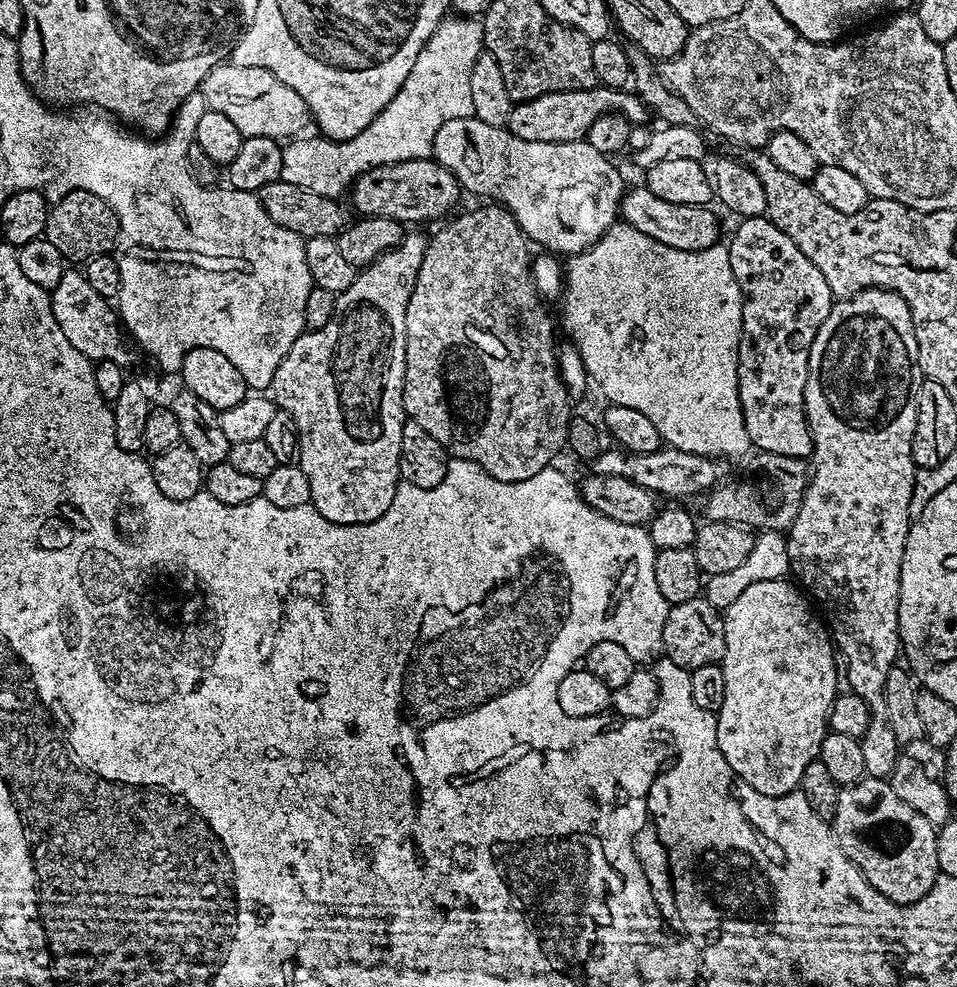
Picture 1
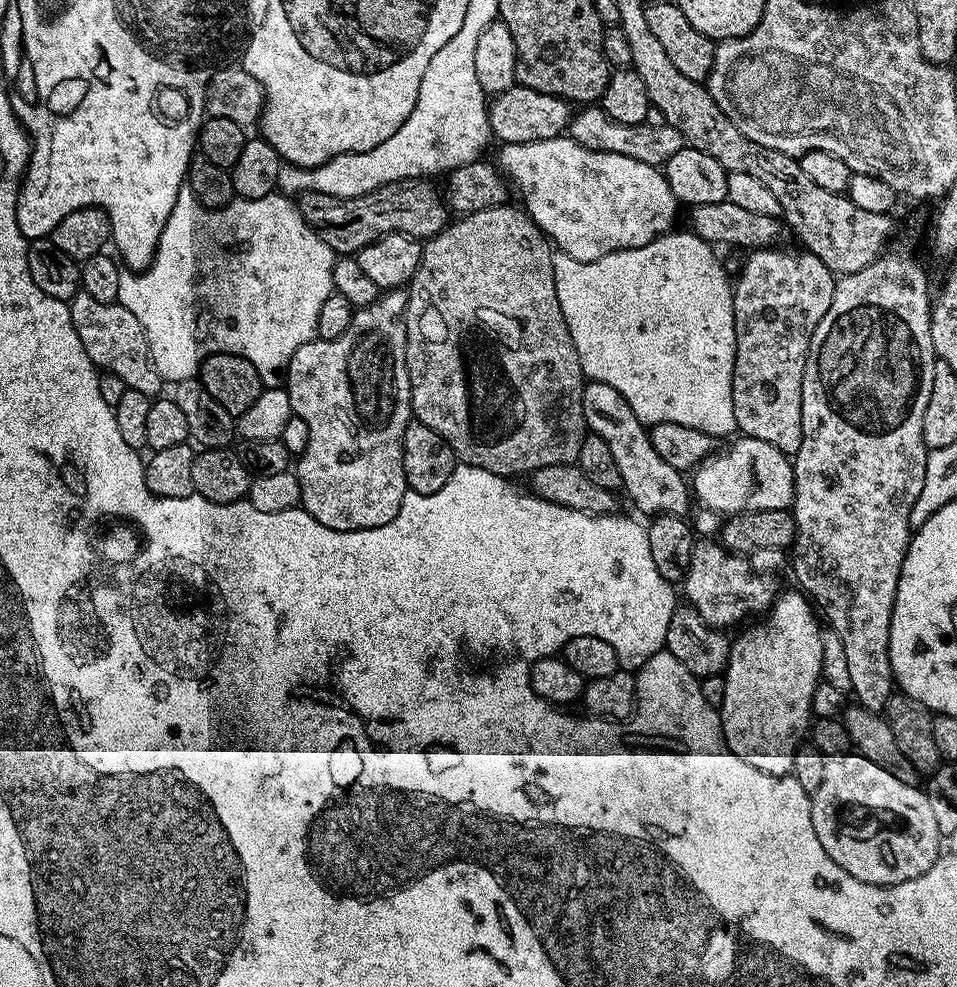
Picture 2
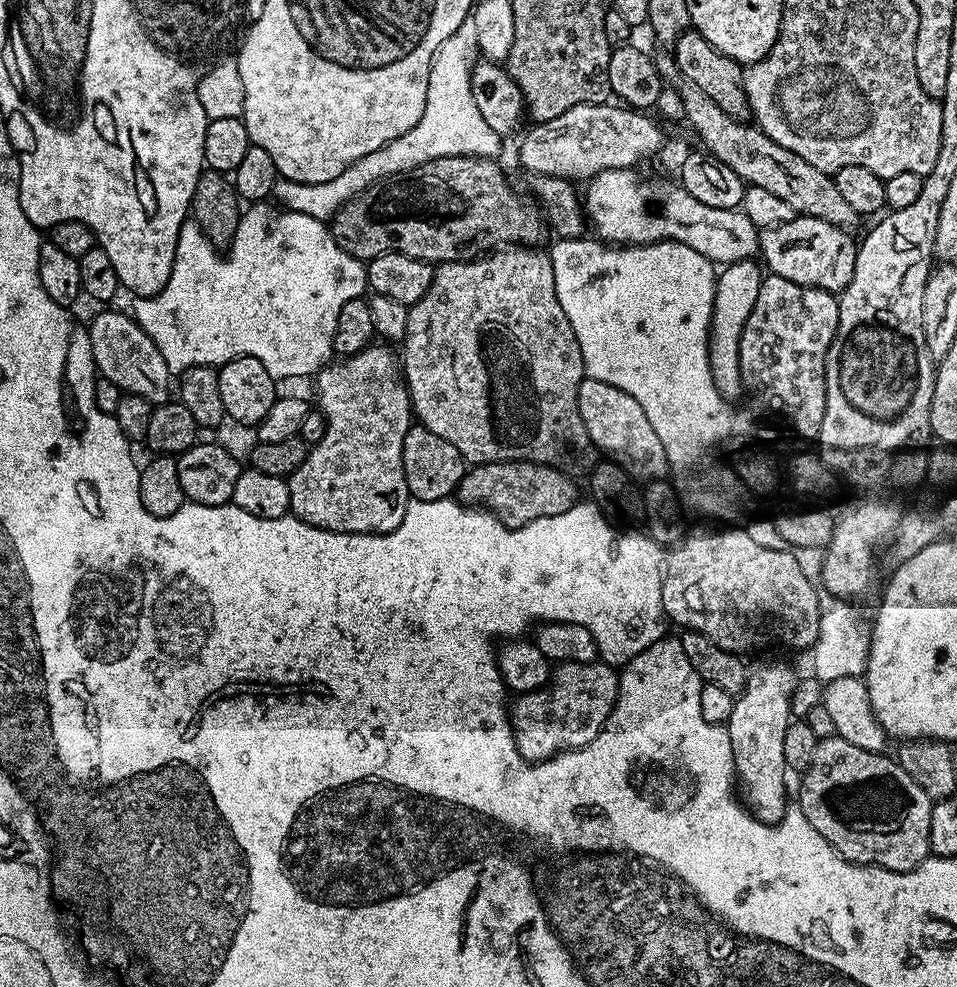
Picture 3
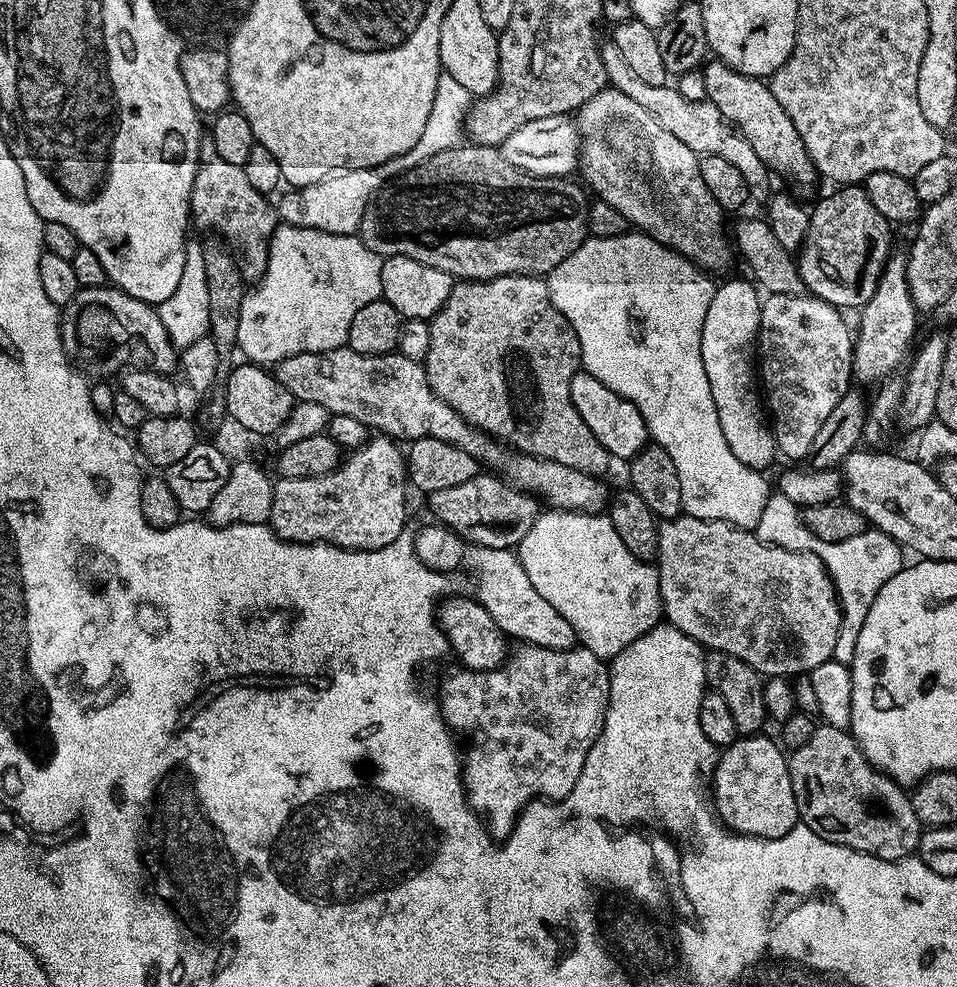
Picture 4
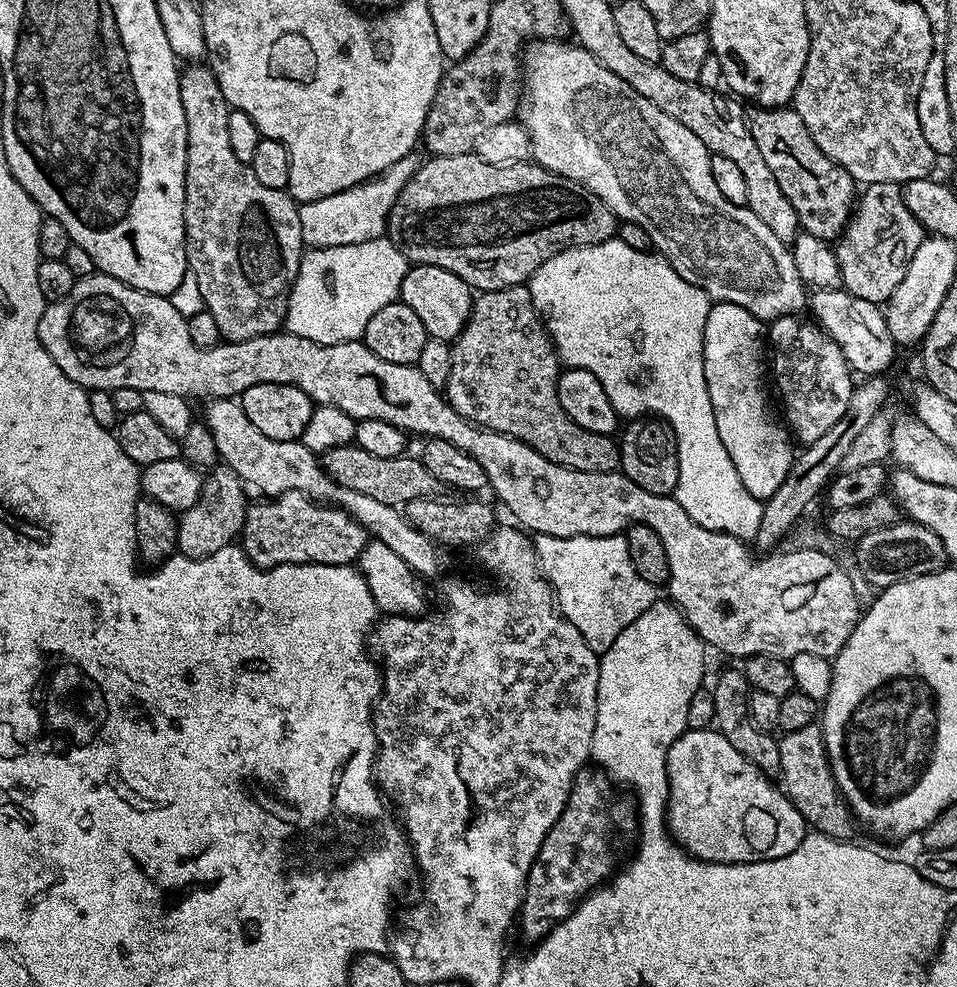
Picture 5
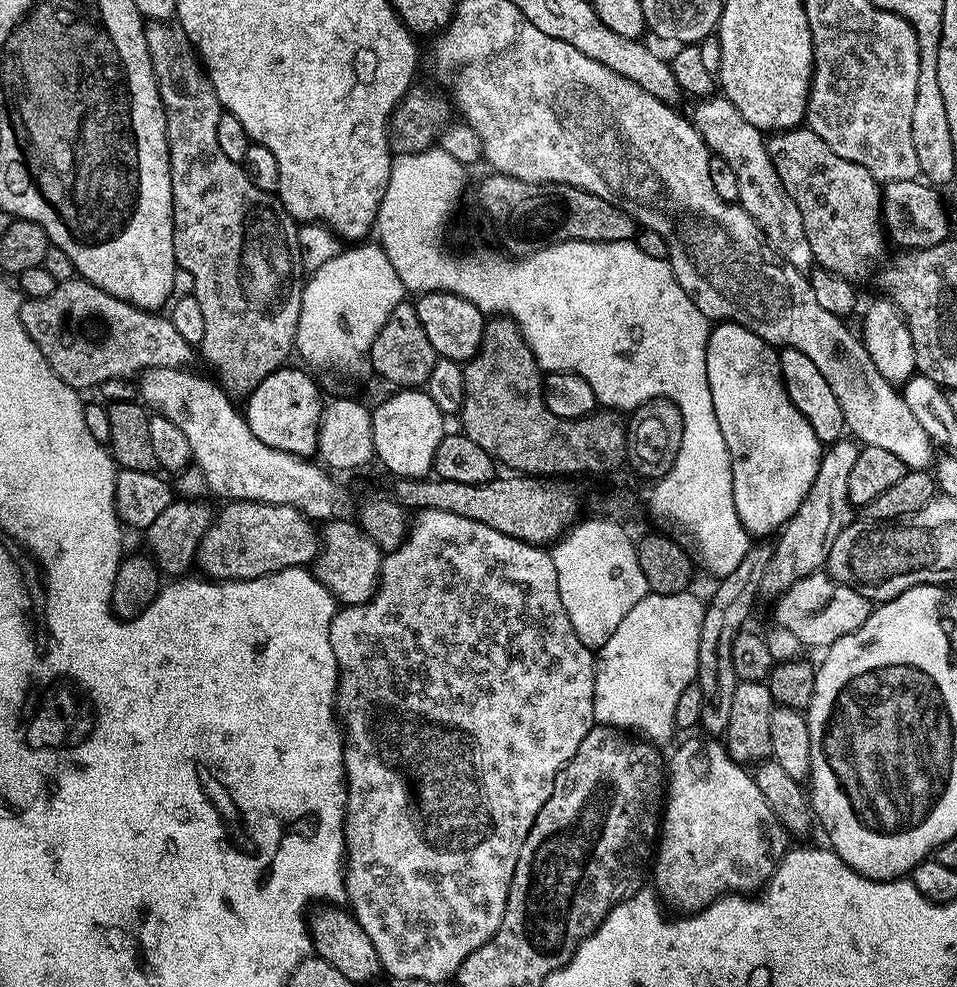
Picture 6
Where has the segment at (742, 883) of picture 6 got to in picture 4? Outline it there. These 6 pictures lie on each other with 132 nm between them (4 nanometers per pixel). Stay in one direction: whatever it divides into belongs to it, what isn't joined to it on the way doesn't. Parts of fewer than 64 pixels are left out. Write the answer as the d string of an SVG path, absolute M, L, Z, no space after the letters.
M764 735L740 736L719 753L716 769L710 777L710 791L714 811L724 821L725 828L741 836L761 836L769 840L790 834L790 830L796 827L799 821L800 811L794 798L794 786L790 782L785 749L773 737L772 741Z

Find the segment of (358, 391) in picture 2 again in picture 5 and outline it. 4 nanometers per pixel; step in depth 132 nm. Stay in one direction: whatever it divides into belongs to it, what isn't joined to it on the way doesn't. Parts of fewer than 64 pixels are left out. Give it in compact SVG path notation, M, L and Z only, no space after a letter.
M286 492L249 507L238 537L250 563L258 568L283 564L355 565L370 535L339 506L316 503L298 492Z

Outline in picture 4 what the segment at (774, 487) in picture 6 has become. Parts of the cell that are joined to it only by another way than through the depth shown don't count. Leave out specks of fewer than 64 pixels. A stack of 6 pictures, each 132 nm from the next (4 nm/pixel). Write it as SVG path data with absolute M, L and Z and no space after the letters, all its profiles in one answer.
M751 279L728 280L717 287L714 298L710 298L710 310L706 310L706 318L702 322L702 366L706 366L706 378L710 378L710 394L714 394L714 406L718 410L718 422L722 422L722 434L726 434L726 446L734 450L734 458L738 458L738 462L747 468L768 470L778 453L776 439L758 391L758 372L754 367L754 357L758 352L761 303L761 293Z

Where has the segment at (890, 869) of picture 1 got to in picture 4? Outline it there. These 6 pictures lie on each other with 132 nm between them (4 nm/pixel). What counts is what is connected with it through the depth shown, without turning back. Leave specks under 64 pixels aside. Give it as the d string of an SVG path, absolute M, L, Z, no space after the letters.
M821 723L805 744L791 749L788 769L800 811L799 823L814 830L814 834L883 860L902 860L919 849L922 825L912 805L911 795L864 757L864 751L856 745L851 731Z

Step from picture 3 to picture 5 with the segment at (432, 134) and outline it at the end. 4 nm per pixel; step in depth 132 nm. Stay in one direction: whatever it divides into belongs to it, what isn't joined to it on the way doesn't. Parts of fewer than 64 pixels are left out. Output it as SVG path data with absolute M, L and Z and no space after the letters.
M416 158L394 162L386 171L364 184L326 198L300 204L296 209L296 225L300 231L300 243L309 249L354 246L358 242L379 240L388 227L388 215L406 181L419 170L421 161Z

